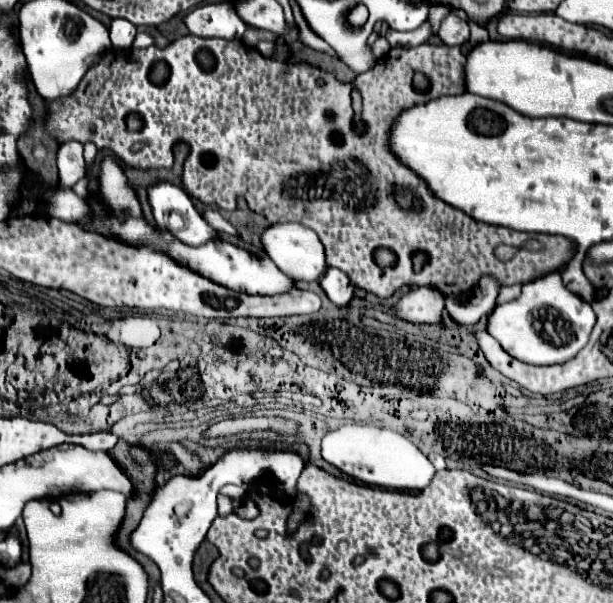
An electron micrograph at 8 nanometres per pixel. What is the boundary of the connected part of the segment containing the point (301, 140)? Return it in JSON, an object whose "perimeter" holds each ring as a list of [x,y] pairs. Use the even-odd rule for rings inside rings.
{"perimeter":[[[185,35],[185,37],[179,37],[177,41],[169,43],[167,47],[159,49],[155,45],[151,47],[145,47],[145,49],[125,49],[125,51],[117,51],[113,49],[111,55],[105,53],[101,57],[99,63],[95,63],[87,73],[85,77],[81,79],[79,87],[69,95],[69,97],[63,97],[59,101],[45,101],[47,103],[47,117],[45,117],[45,129],[47,133],[57,139],[57,143],[67,143],[67,141],[79,141],[79,143],[87,143],[87,141],[93,141],[97,145],[99,151],[103,149],[109,149],[111,155],[115,155],[121,163],[125,163],[127,167],[133,167],[133,169],[141,169],[141,171],[149,171],[149,169],[171,169],[173,167],[173,147],[177,143],[185,143],[189,145],[189,155],[183,163],[183,175],[181,175],[181,183],[185,187],[185,191],[193,197],[193,199],[199,199],[201,203],[205,205],[217,205],[219,209],[223,211],[235,211],[235,199],[239,195],[245,197],[247,201],[247,207],[255,213],[263,213],[263,217],[271,223],[285,223],[285,221],[297,221],[301,225],[307,225],[309,229],[313,229],[315,233],[319,233],[319,239],[325,247],[325,259],[327,259],[327,265],[331,267],[337,267],[341,271],[345,271],[351,279],[351,283],[355,287],[361,287],[365,291],[371,291],[375,293],[377,297],[385,299],[389,297],[393,291],[397,291],[399,287],[403,285],[425,285],[425,287],[433,287],[437,289],[439,293],[447,295],[447,297],[459,297],[461,293],[467,293],[477,281],[481,275],[485,273],[491,273],[499,279],[501,285],[515,285],[515,283],[529,283],[537,277],[543,277],[545,273],[551,273],[555,269],[559,269],[563,263],[567,263],[573,255],[573,241],[561,237],[561,235],[541,235],[541,233],[519,233],[519,231],[511,231],[507,227],[497,227],[497,225],[487,225],[487,223],[479,223],[475,221],[473,217],[465,215],[463,211],[439,201],[435,195],[431,195],[431,191],[425,187],[425,183],[413,173],[409,171],[407,167],[403,167],[389,151],[389,129],[391,129],[391,121],[401,113],[401,109],[407,109],[411,105],[419,105],[419,103],[425,103],[429,99],[435,99],[435,97],[441,97],[441,95],[459,95],[463,93],[463,65],[465,65],[465,55],[461,53],[461,47],[447,47],[447,45],[417,45],[417,47],[397,47],[397,49],[389,49],[389,53],[385,57],[381,57],[373,69],[361,73],[353,83],[341,83],[337,81],[331,73],[327,71],[321,71],[313,65],[307,65],[307,63],[295,63],[295,65],[287,65],[283,61],[275,61],[275,59],[265,59],[261,57],[261,53],[255,49],[255,47],[249,47],[245,45],[241,39],[237,41],[225,41],[225,39],[203,39],[203,37],[195,37],[195,35]],[[415,73],[421,73],[427,83],[423,87],[415,85],[413,83],[413,77]],[[353,85],[359,89],[361,97],[363,97],[363,109],[361,109],[361,121],[363,121],[363,129],[355,127],[355,111],[351,107],[351,89]],[[95,125],[95,131],[91,133],[89,127]],[[527,241],[539,241],[541,243],[541,249],[537,251],[531,251],[527,249]],[[497,245],[513,245],[517,249],[515,257],[511,261],[499,261],[495,257],[495,247]],[[377,247],[387,247],[391,249],[395,255],[397,255],[397,261],[393,267],[387,267],[387,269],[379,269],[379,265],[375,263],[373,259],[373,253]],[[415,253],[425,253],[427,261],[423,265],[423,269],[419,273],[413,271],[413,255]]]}

